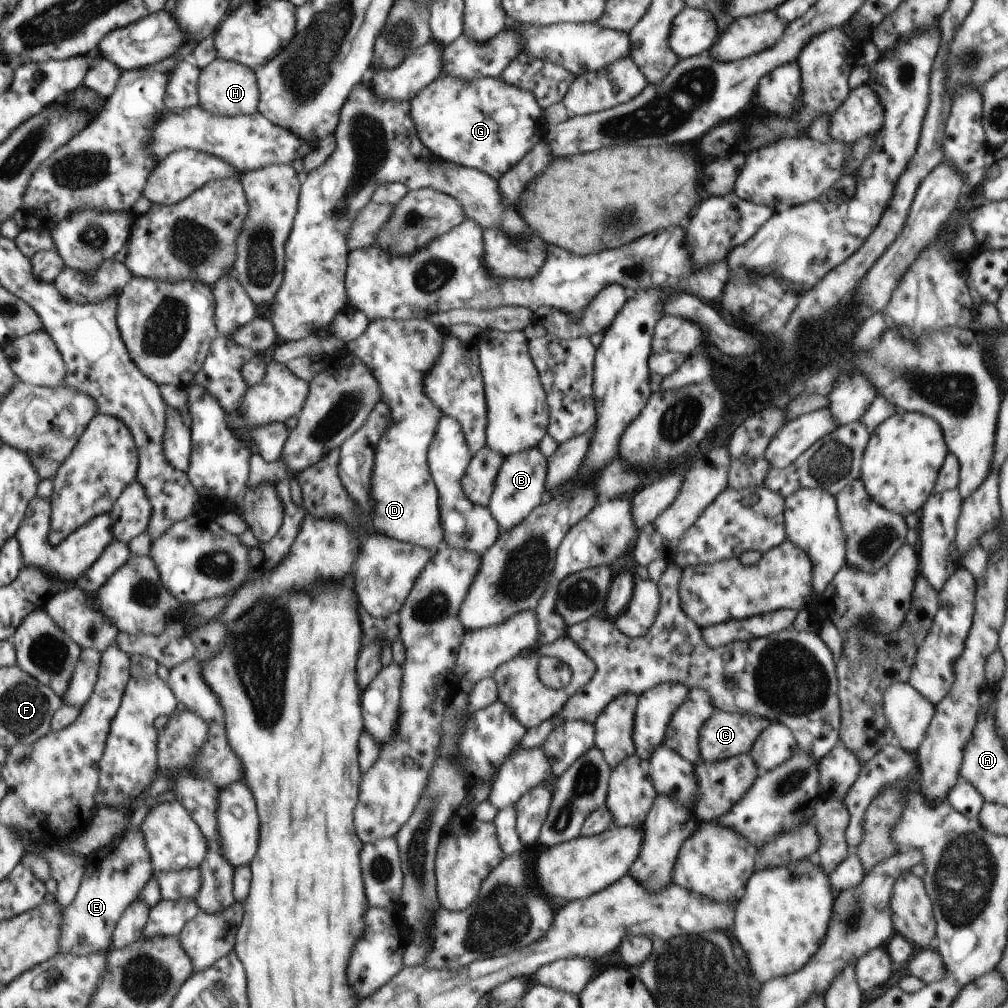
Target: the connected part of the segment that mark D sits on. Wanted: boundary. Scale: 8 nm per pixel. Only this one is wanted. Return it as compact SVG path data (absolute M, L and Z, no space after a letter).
M427 317L404 320L378 319L369 321L367 329L347 344L347 350L358 356L375 376L382 393L382 402L391 410L393 423L381 436L375 450L375 463L372 478L372 498L374 498L374 518L364 520L364 528L376 530L400 542L429 548L444 546L443 528L439 511L438 493L435 482L431 479L427 452L435 435L438 421L444 416L443 412L433 403L433 399L426 394L425 378L440 358L442 352L443 331Z

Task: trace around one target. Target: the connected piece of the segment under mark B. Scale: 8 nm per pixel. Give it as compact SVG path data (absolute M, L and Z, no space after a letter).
M538 446L505 458L487 506L502 531L510 530L514 525L520 524L536 506L545 501L547 462L547 456L542 454Z

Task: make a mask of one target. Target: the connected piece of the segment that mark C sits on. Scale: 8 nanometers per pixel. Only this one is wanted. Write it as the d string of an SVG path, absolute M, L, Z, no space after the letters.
M715 708L713 715L704 723L699 734L700 761L721 761L750 752L755 740L771 722L752 713L731 713Z

